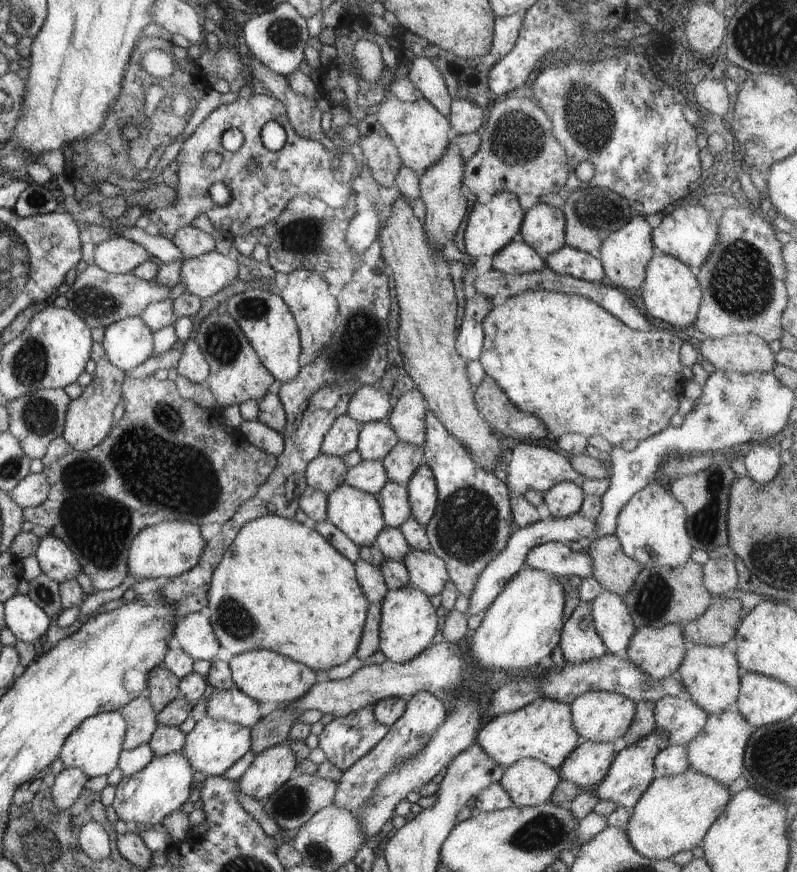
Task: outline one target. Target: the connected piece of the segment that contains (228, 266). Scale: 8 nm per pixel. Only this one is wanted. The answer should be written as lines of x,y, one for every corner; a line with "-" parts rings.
212,251
193,259
184,260
181,266
180,282
184,282
187,291
203,299
217,293
222,287
230,286
237,279
238,271
237,260

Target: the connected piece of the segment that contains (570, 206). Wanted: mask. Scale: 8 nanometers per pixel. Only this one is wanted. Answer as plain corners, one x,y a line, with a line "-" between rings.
600,187
579,188
563,196
562,212
565,216
565,244
578,250
589,252
592,256
599,256
600,245
612,234
622,228
637,212
630,203
617,192

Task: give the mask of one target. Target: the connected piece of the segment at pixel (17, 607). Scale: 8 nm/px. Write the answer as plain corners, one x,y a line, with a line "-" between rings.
14,595
3,602
5,608
5,626
18,640
34,643
46,634
53,620
28,595

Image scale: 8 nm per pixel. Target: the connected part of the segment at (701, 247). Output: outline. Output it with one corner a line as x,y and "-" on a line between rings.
688,203
686,206
678,206
652,229
652,244
657,253
676,257
695,270
707,261
718,239
719,215
717,212
706,210
702,204

